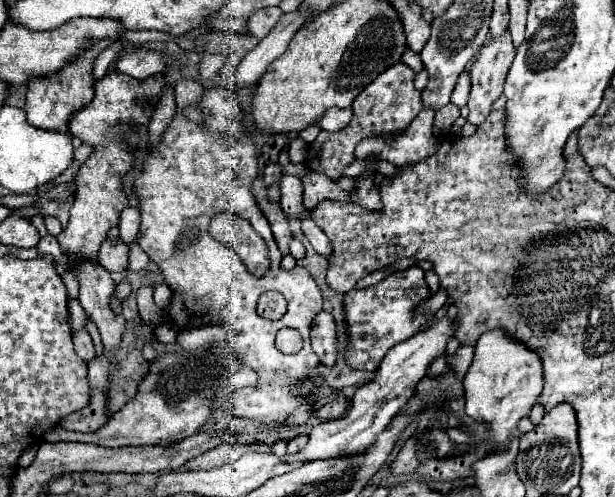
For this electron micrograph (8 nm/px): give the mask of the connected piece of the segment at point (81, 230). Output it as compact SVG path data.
M108 72L96 82L94 100L70 118L68 132L86 144L94 144L94 154L86 160L76 176L76 200L70 208L70 222L58 236L60 246L76 260L96 260L98 246L104 242L106 232L118 226L120 212L126 208L126 196L122 192L122 176L132 168L134 156L126 150L122 138L130 132L130 124L148 124L152 110L140 106L140 100L160 100L164 88L164 76L154 74L142 82L124 76L120 72Z

